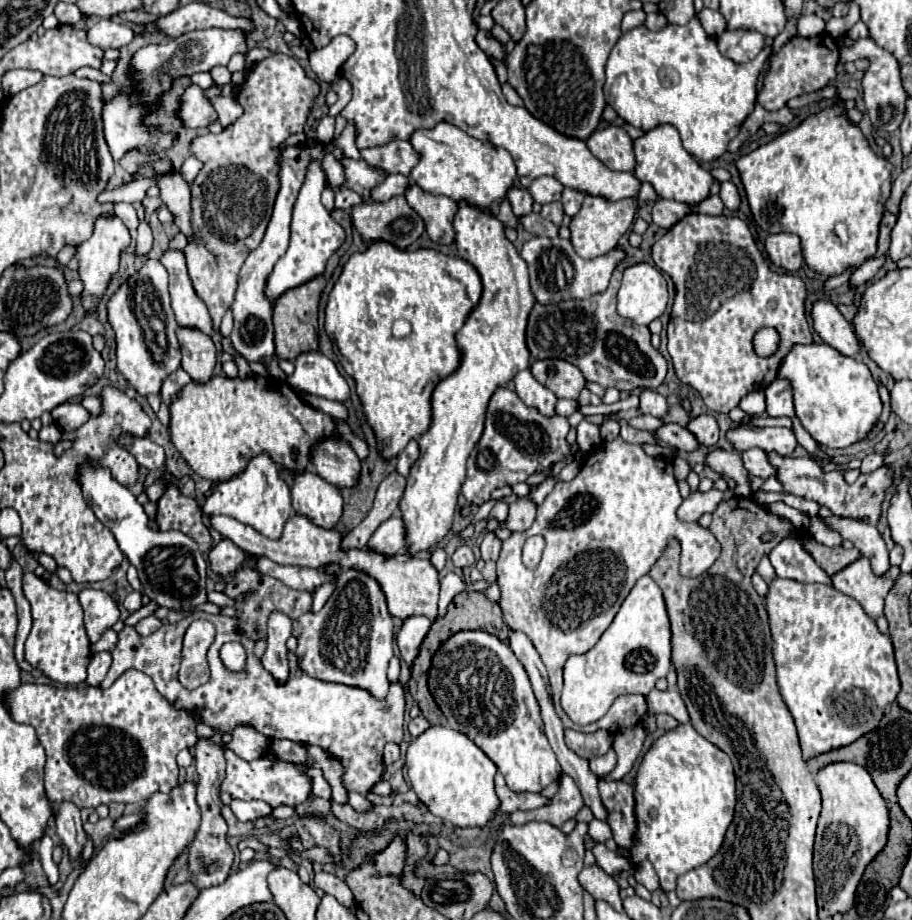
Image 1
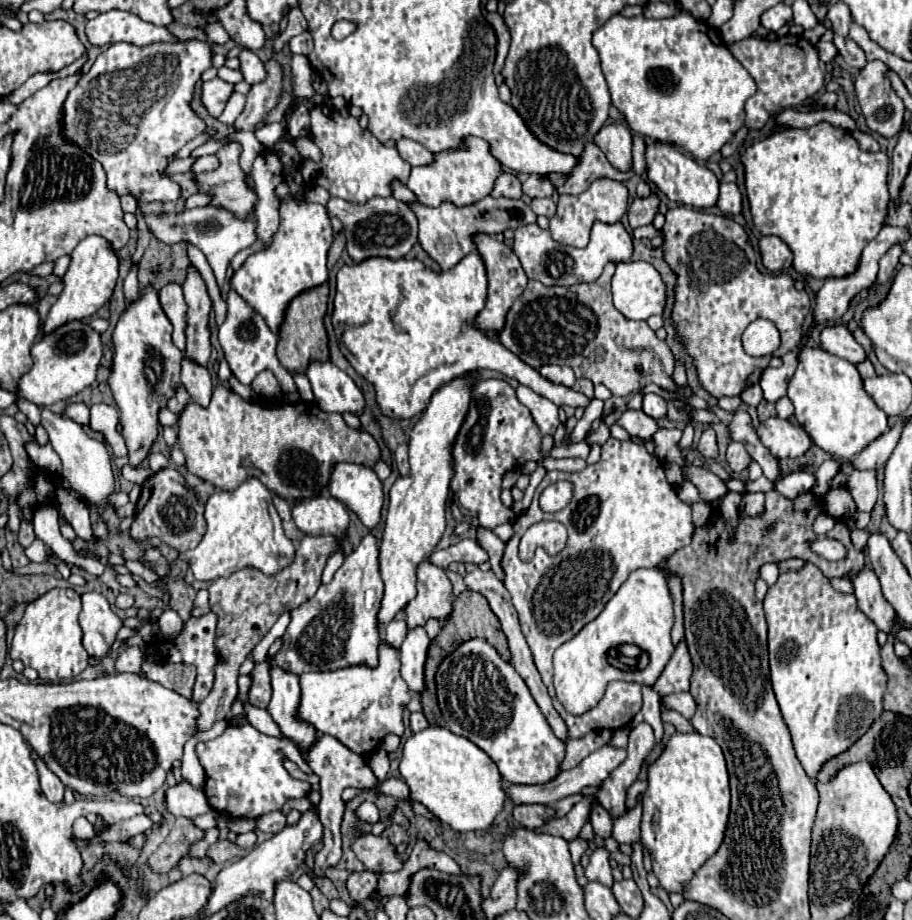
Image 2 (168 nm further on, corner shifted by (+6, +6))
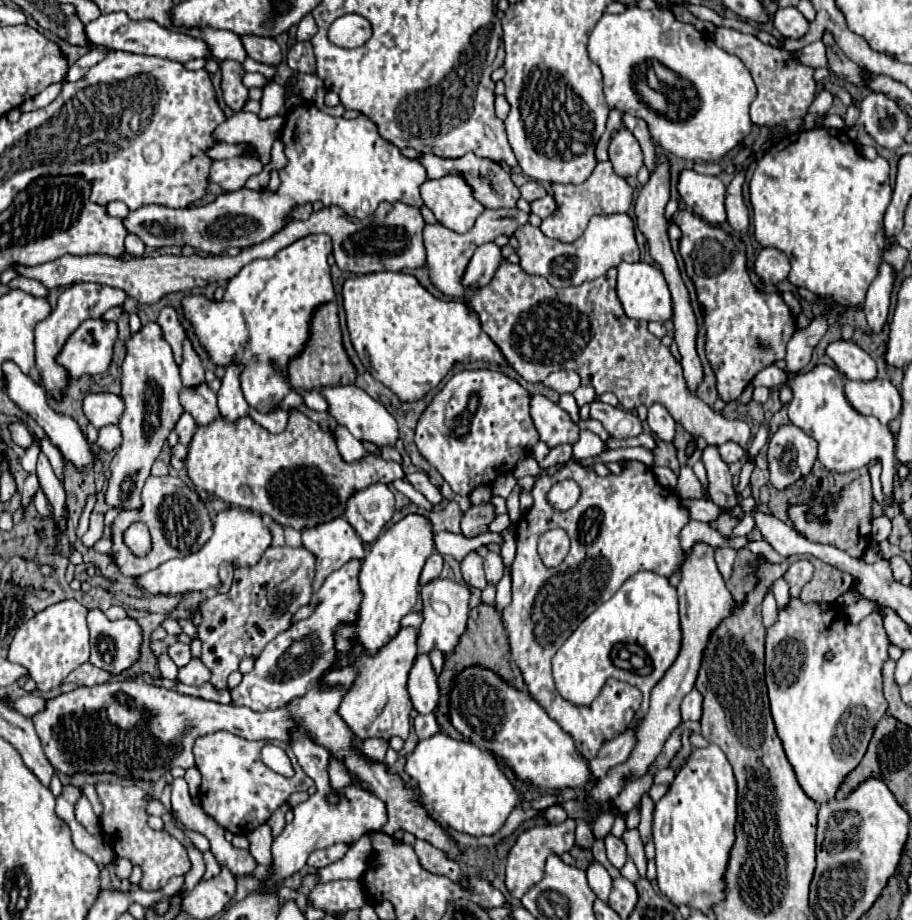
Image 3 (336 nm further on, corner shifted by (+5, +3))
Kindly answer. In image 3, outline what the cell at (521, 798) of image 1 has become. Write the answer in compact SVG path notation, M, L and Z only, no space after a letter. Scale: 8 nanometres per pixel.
M628 728L624 734L620 734L612 742L604 744L602 750L598 752L596 760L590 762L592 780L600 780L602 776L606 776L606 772L610 768L626 762L630 758L630 752L634 750L634 746L636 746L636 728Z

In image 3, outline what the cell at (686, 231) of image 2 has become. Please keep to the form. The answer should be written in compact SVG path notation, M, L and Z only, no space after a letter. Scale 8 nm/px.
M680 210L674 222L682 230L680 254L704 310L706 356L718 380L718 394L728 404L742 394L760 370L784 358L786 342L796 332L796 322L778 294L756 292L746 268L746 248L738 236L710 226L688 210Z

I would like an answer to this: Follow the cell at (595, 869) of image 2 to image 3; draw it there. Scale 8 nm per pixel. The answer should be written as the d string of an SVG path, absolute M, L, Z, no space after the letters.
M594 862L594 864L588 868L586 876L588 876L588 884L590 884L590 888L596 892L596 896L606 902L606 900L608 900L608 894L610 894L610 890L612 890L612 878L610 878L610 874L606 872L606 868L604 868L602 864Z

